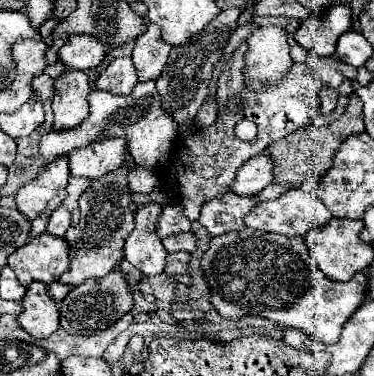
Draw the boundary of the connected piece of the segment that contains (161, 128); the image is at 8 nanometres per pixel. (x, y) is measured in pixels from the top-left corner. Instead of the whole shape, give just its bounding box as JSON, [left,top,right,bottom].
[40,82,178,168]

